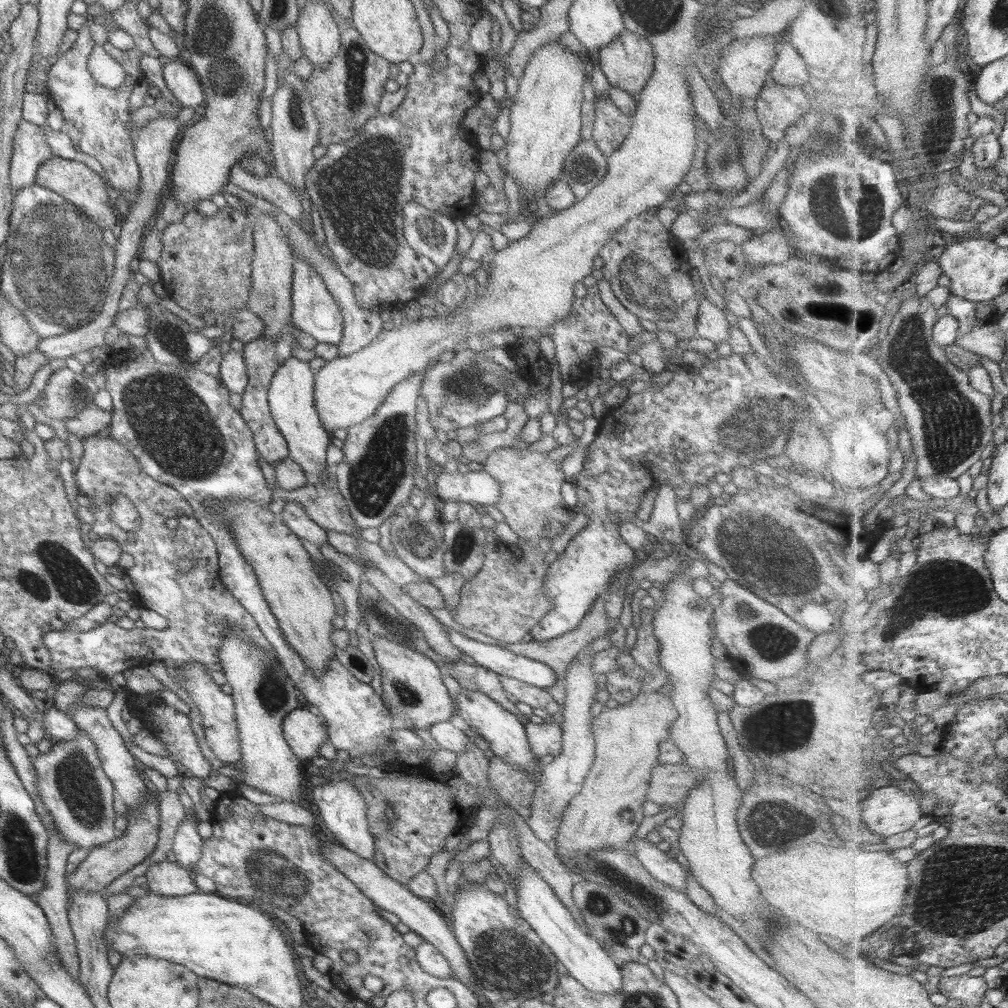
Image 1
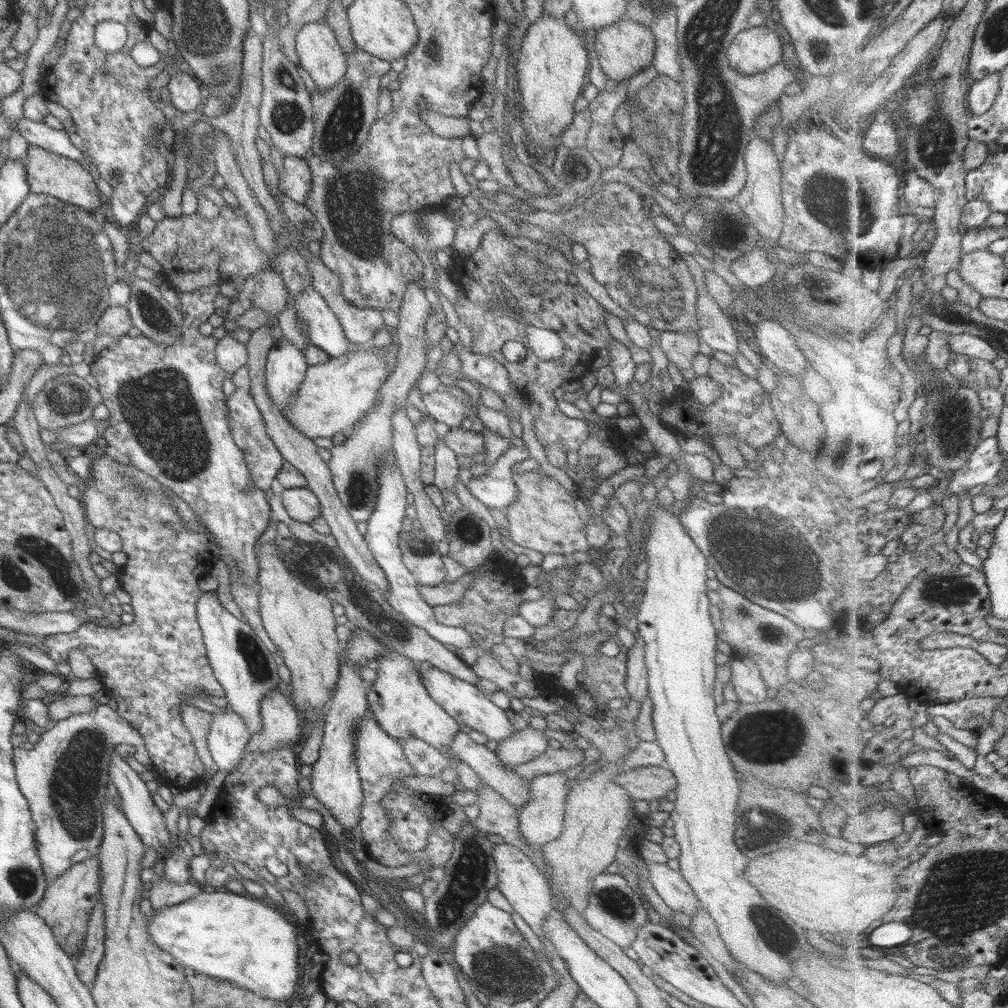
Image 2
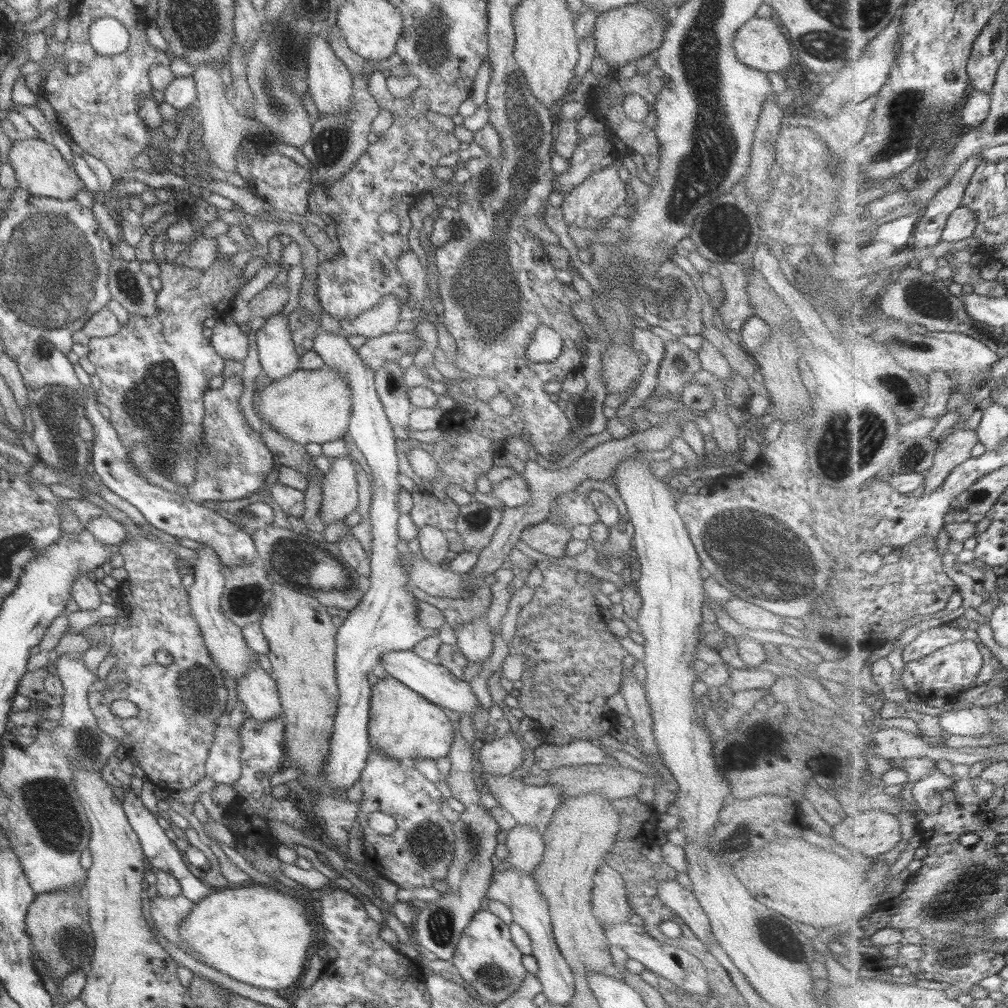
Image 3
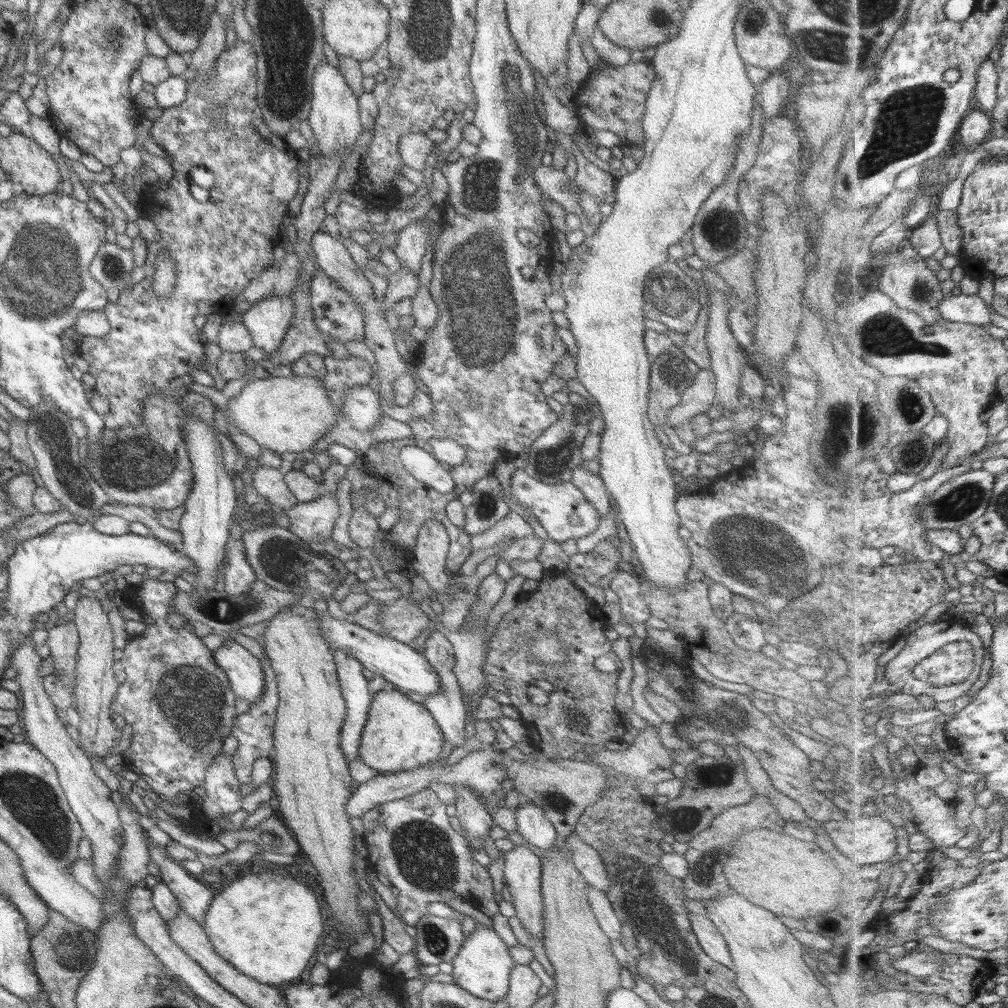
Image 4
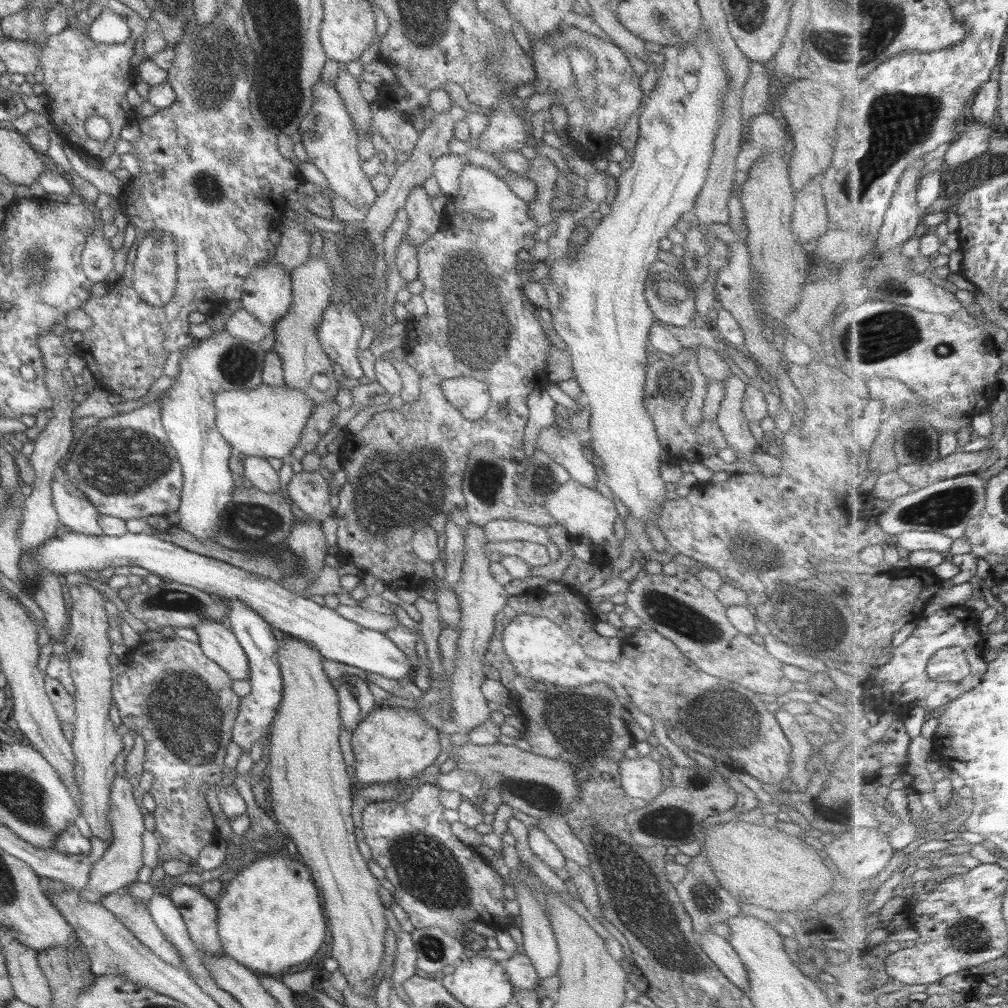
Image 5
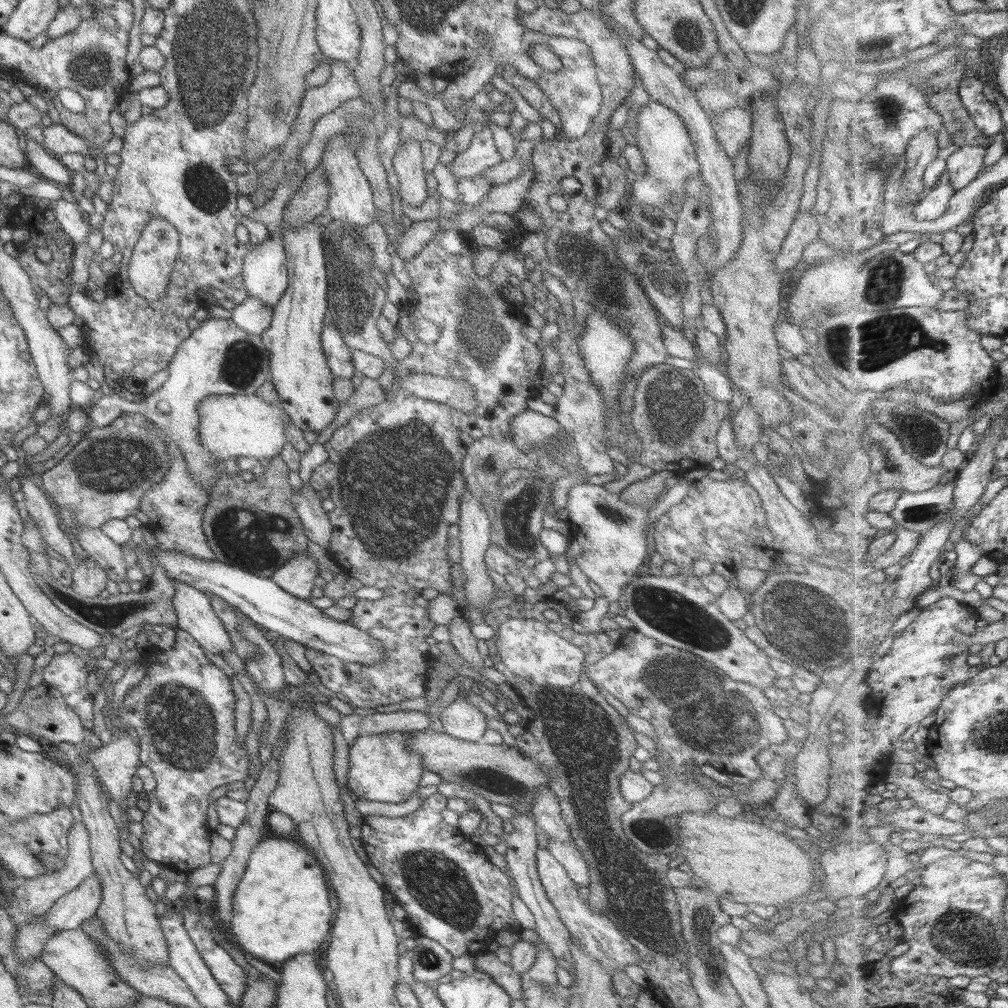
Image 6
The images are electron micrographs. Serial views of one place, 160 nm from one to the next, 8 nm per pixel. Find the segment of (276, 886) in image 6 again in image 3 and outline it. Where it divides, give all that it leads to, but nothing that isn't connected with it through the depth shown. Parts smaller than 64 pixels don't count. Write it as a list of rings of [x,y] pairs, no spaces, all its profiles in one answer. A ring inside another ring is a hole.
[[[252,884],[247,887],[233,887],[233,890],[222,890],[220,888],[219,890],[213,890],[203,900],[197,900],[193,904],[193,908],[181,920],[181,924],[177,928],[177,935],[179,935],[179,941],[185,947],[190,948],[200,962],[206,964],[209,968],[213,968],[213,970],[217,970],[217,972],[221,972],[221,974],[225,974],[225,976],[229,976],[229,978],[233,978],[233,980],[237,980],[237,982],[243,982],[243,984],[249,984],[249,986],[255,986],[255,988],[261,988],[263,990],[278,991],[287,989],[297,980],[297,976],[301,974],[301,968],[303,968],[303,962],[305,962],[305,956],[307,956],[307,947],[313,945],[313,940],[315,940],[315,934],[313,934],[315,930],[311,930],[311,928],[315,927],[313,926],[313,922],[311,924],[307,922],[309,916],[307,916],[307,908],[303,908],[303,904],[305,903],[302,898],[293,898],[293,896],[287,896],[287,894],[281,894],[281,892],[275,892],[275,890],[271,892],[269,888],[257,886],[257,884]]]

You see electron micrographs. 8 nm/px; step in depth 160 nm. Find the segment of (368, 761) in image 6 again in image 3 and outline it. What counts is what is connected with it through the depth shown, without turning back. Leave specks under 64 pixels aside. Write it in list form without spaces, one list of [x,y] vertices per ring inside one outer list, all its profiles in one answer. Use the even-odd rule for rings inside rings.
[[[379,674],[379,679],[370,686],[367,734],[370,752],[375,751],[398,761],[437,759],[449,752],[454,726],[438,706],[389,675]]]

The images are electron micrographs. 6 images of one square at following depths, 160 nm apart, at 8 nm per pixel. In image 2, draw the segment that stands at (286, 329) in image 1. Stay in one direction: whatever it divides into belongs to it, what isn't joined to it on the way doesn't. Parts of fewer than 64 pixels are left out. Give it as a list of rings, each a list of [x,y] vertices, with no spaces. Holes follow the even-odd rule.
[[[243,365],[241,369],[235,370],[235,373],[229,378],[233,384],[233,393],[229,397],[225,397],[227,401],[225,402],[225,410],[227,410],[227,426],[229,426],[231,440],[233,440],[235,448],[239,448],[243,452],[243,462],[245,462],[247,472],[251,475],[252,483],[259,490],[267,491],[284,461],[263,430],[263,418],[259,416],[259,410],[249,394],[249,378],[247,378],[246,366]]]

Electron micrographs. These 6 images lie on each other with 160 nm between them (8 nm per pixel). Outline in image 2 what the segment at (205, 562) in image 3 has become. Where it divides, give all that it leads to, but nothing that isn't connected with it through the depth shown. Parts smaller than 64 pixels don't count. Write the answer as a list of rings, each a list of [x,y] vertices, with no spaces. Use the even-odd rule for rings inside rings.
[[[202,592],[196,602],[196,621],[199,625],[203,646],[206,652],[207,662],[215,680],[220,684],[223,691],[223,698],[227,700],[226,710],[238,714],[245,723],[247,732],[251,735],[260,732],[262,720],[259,714],[260,700],[270,690],[281,690],[281,679],[277,675],[277,666],[266,645],[257,638],[256,634],[248,627],[247,623],[239,620],[228,613],[217,600],[215,592]]]

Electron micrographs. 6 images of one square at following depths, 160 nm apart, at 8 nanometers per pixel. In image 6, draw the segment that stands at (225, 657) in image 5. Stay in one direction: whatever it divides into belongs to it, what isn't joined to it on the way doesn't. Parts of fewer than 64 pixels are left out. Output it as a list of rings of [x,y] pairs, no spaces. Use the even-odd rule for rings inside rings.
[[[170,580],[175,592],[172,605],[177,617],[174,628],[186,632],[199,648],[221,656],[232,650],[232,644],[218,616],[215,616],[209,597],[186,584]]]

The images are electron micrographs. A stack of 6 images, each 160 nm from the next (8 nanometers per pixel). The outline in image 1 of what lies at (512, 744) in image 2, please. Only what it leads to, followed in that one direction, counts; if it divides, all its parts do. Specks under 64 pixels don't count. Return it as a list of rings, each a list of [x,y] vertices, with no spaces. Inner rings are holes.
[[[527,721],[524,724],[525,736],[535,758],[542,760],[557,756],[562,749],[561,727],[554,721],[534,724]]]

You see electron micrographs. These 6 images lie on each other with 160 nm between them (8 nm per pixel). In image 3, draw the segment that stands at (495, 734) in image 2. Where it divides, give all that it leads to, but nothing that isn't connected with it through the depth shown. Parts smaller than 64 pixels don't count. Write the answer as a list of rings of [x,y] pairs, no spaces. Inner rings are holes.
[[[400,650],[399,652],[388,652],[383,657],[379,657],[379,674],[387,674],[392,679],[398,680],[407,688],[414,690],[419,696],[432,702],[439,708],[451,710],[460,716],[471,717],[473,713],[479,708],[477,699],[471,691],[469,684],[462,680],[457,680],[451,672],[441,665],[429,663],[429,661],[421,659],[413,651]]]

